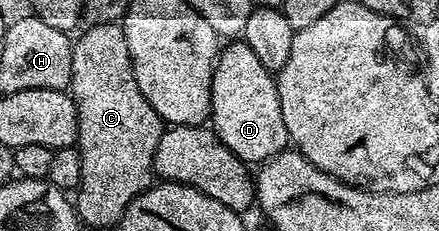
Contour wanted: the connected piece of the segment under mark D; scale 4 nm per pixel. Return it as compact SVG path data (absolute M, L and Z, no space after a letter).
M238 39L221 50L214 68L214 99L210 102L209 120L212 128L226 146L242 161L265 163L287 148L288 138L284 115L280 111L278 83L256 59L252 47Z

